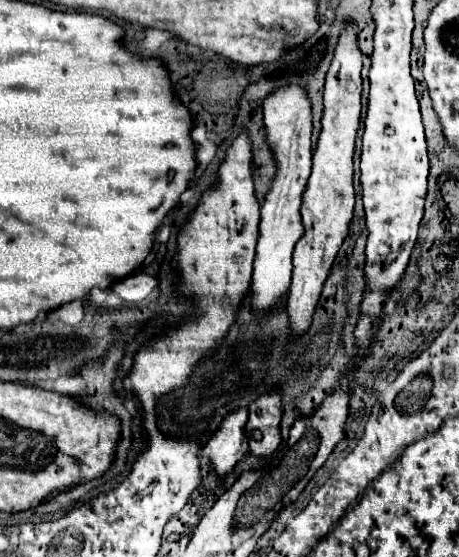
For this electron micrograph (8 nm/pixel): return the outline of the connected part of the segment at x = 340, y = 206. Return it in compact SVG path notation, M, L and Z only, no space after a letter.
M348 24L340 36L334 52L332 66L326 74L324 90L324 118L318 146L312 156L312 174L302 198L302 224L304 234L294 248L294 272L288 298L290 328L294 334L304 334L310 326L316 302L320 298L324 280L332 268L332 262L348 236L348 224L354 210L354 138L360 126L360 92L362 92L362 56L358 50L356 26Z

